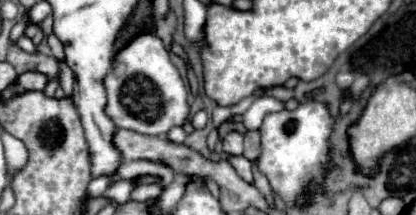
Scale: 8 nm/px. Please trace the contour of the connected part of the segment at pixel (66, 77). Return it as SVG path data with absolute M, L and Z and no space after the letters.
M60 61L60 63L58 63L58 67L60 67L60 87L64 89L64 93L66 93L68 97L72 97L72 83L74 83L74 75L72 75L70 67L68 67L64 61Z

